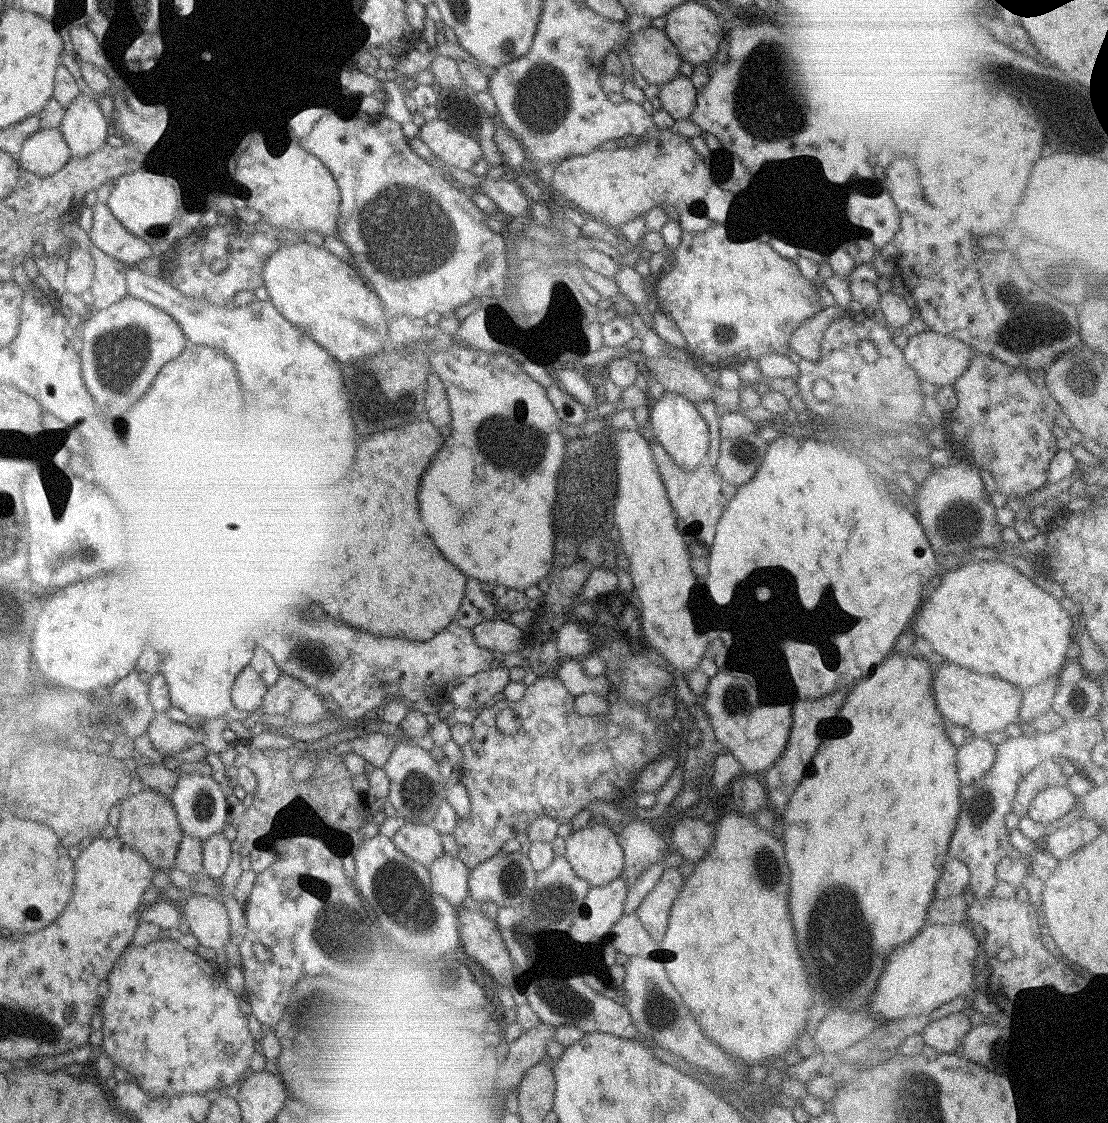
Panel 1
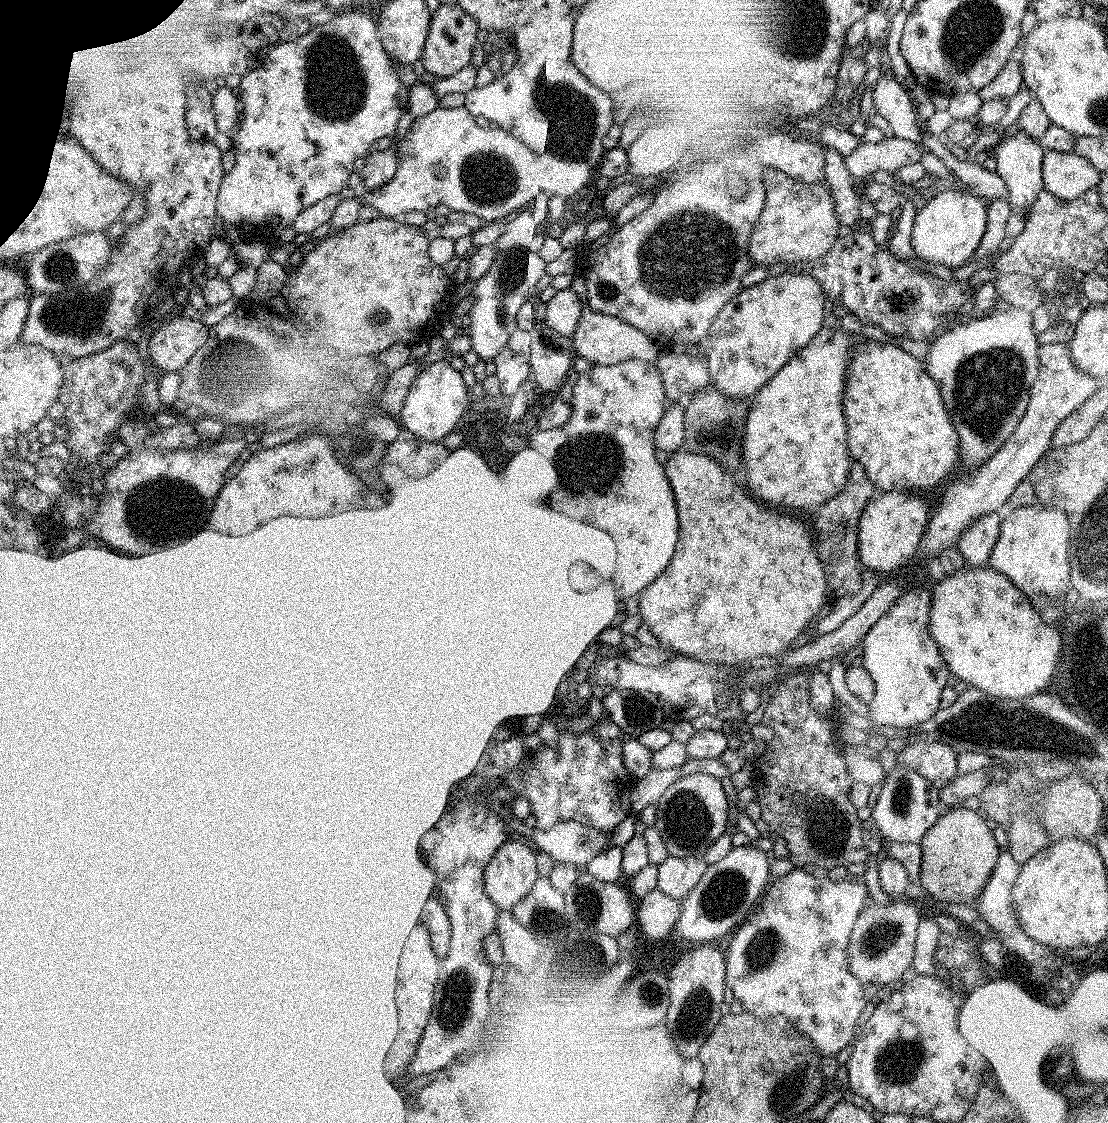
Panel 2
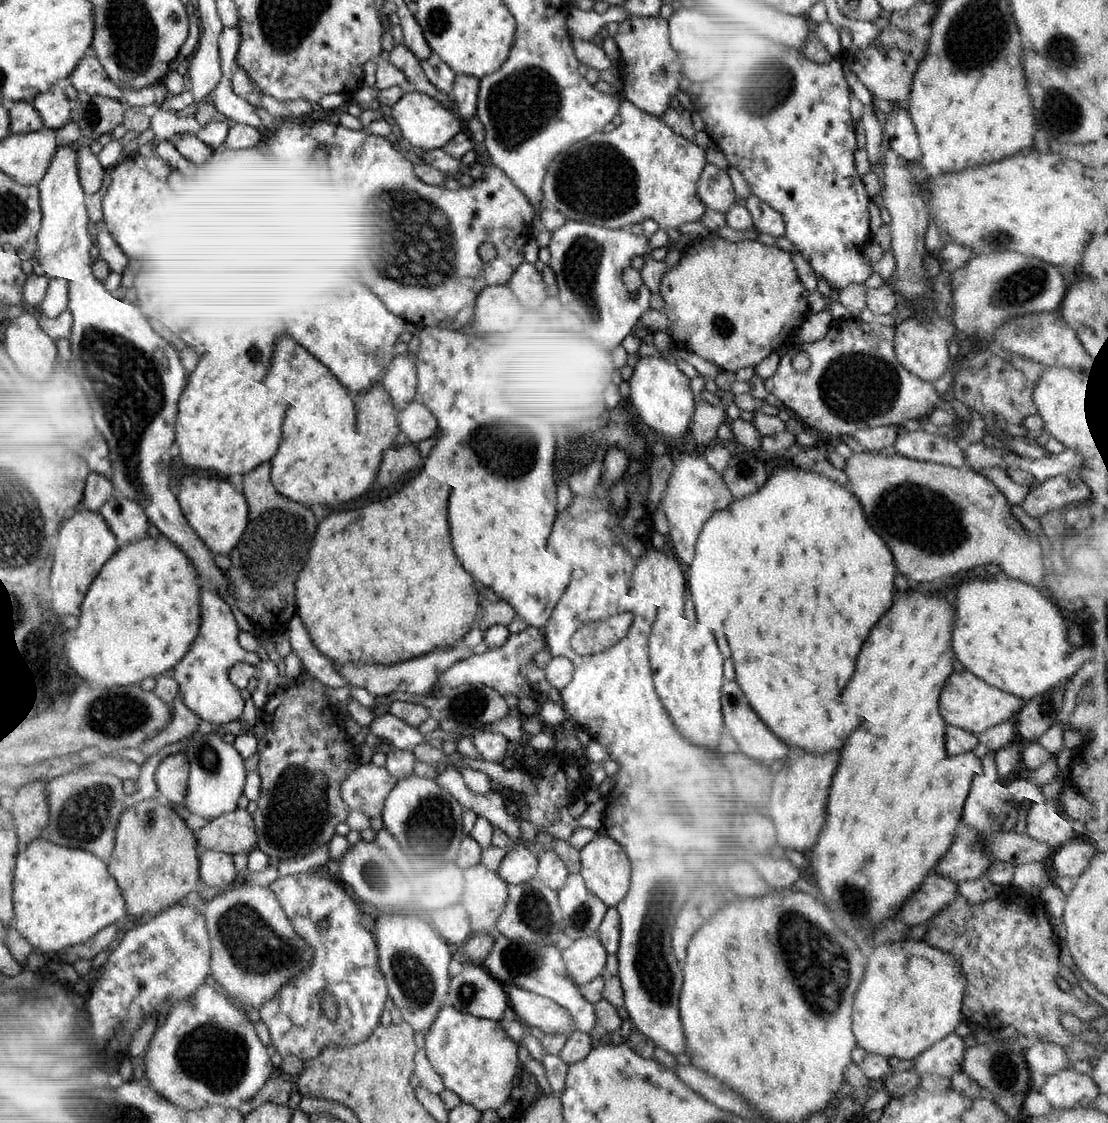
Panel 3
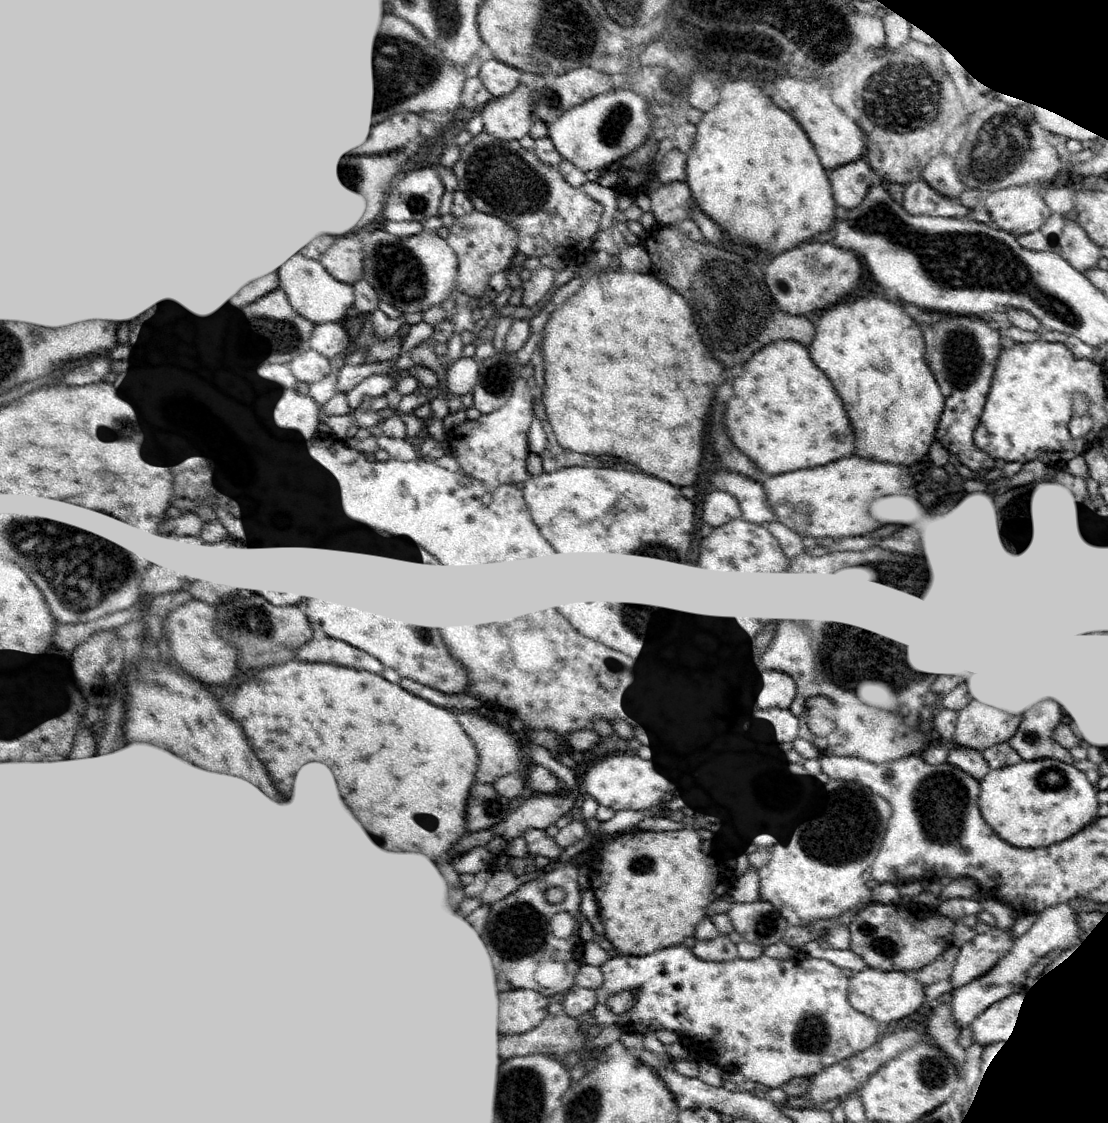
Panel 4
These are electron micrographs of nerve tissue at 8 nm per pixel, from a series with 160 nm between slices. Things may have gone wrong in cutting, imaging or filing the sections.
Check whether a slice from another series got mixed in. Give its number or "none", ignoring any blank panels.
none

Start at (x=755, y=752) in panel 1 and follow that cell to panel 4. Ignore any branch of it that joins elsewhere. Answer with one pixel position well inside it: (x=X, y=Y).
(x=332, y=651)

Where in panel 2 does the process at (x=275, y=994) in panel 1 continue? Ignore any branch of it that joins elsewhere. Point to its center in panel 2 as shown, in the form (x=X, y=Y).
(x=788, y=960)

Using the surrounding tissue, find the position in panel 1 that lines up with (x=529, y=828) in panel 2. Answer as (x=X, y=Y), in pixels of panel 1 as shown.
(x=574, y=812)

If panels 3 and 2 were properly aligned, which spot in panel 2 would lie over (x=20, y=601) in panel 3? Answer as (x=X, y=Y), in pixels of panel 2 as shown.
(x=1098, y=609)

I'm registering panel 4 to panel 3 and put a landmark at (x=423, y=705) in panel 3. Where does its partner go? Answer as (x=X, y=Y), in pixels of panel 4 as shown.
(x=521, y=349)

